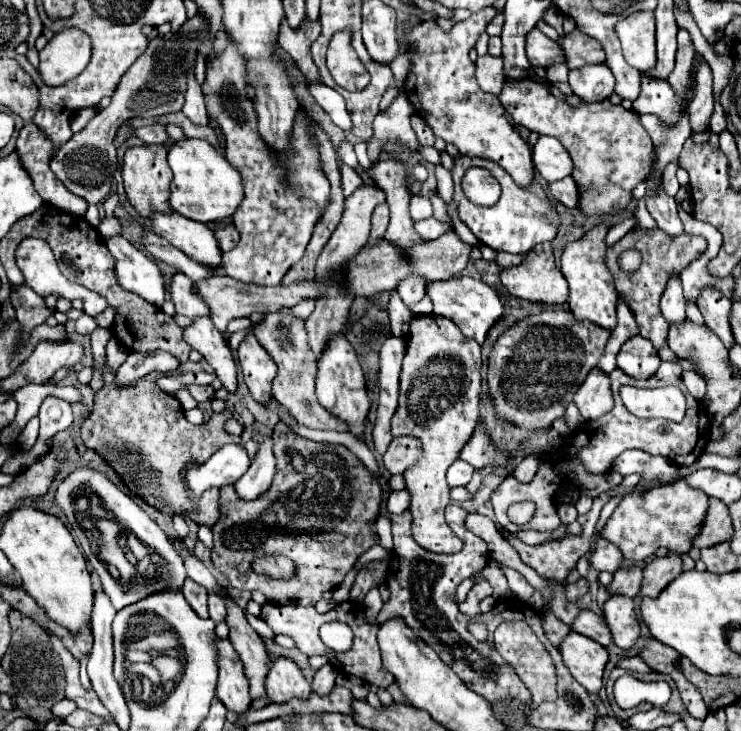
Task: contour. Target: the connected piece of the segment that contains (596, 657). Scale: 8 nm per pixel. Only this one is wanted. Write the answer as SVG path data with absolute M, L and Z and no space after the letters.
M570 632L560 646L564 664L572 672L578 684L582 684L590 694L598 694L602 688L602 674L608 662L606 648L600 648L594 640Z

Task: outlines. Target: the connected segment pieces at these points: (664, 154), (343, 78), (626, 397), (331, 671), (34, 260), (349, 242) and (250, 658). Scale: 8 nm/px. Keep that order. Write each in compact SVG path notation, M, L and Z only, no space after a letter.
M688 112L682 116L680 124L676 128L664 128L660 124L660 120L656 120L656 116L640 116L642 120L642 126L646 128L646 132L650 134L650 138L654 140L656 146L660 146L660 156L658 156L658 162L656 162L656 170L652 176L660 176L662 168L672 162L680 150L682 150L682 144L686 142L686 138L692 134L690 130L690 122L688 122Z
M340 30L332 36L326 56L328 70L336 84L344 90L356 92L370 83L370 74L366 66L360 62L356 50L352 48L352 30Z
M626 385L619 393L627 410L639 418L666 418L672 422L680 422L684 418L686 398L678 386L644 390Z
M326 664L326 666L322 666L318 672L316 672L316 676L314 676L314 682L312 682L312 688L314 688L314 692L318 692L318 694L328 694L332 688L334 688L334 680L336 680L336 668L332 666L332 664Z
M32 236L24 238L18 244L18 248L14 252L14 258L16 258L16 264L18 264L20 272L24 274L24 284L28 288L36 290L36 294L40 294L42 298L46 298L46 296L50 296L51 294L60 295L62 298L66 298L66 300L76 300L78 298L78 300L84 302L84 312L102 312L106 308L104 300L100 300L94 292L88 292L88 288L84 288L80 284L74 284L74 282L70 282L68 278L62 276L62 272L60 272L60 268L56 264L56 260L52 256L52 250L48 248L46 240L32 238Z
M362 184L352 196L346 198L344 202L344 212L342 212L342 220L338 224L338 228L334 230L332 238L328 240L328 244L324 246L318 264L316 264L316 276L328 276L328 272L332 268L336 268L336 264L344 264L344 260L348 260L348 256L352 256L352 252L356 252L356 248L366 246L368 236L370 236L370 216L376 208L376 204L384 202L386 194L378 184Z
M228 600L228 616L226 624L230 626L228 640L232 642L234 650L238 652L246 678L250 682L250 696L252 700L266 696L266 674L272 668L268 652L264 648L262 638L252 630L248 620L244 620L244 610L238 608L234 600Z

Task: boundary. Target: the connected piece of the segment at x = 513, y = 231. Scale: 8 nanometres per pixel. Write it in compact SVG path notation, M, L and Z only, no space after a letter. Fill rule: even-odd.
M468 156L456 158L456 164L452 168L452 178L456 184L454 200L458 202L460 220L472 230L472 234L480 240L480 244L484 244L496 252L526 254L536 244L550 242L556 238L558 228L560 228L560 214L556 212L554 204L548 200L548 196L546 196L546 192L539 182L532 182L530 186L518 186L512 180L512 176L506 170L502 170L498 164L494 164L490 160L482 160L482 158L468 158ZM472 166L480 166L480 168L490 170L490 174L498 180L498 184L502 188L500 200L490 208L474 206L470 200L466 200L466 196L462 192L462 178L466 174L466 170Z

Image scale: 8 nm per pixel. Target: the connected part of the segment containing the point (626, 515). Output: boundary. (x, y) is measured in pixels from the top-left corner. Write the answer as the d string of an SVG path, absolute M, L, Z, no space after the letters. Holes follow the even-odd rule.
M678 480L672 484L652 488L646 494L632 492L624 496L620 504L614 508L600 536L616 544L624 552L624 558L634 564L646 562L662 546L676 554L686 554L692 548L692 540L700 534L700 526L704 524L706 512L708 496L704 496L704 492L700 492L698 488L688 486L686 480ZM668 502L676 502L676 508Z

